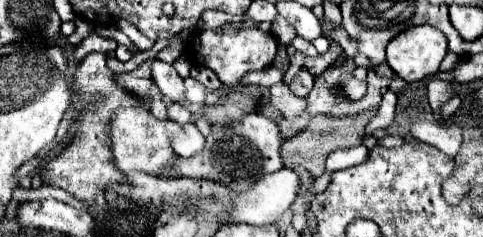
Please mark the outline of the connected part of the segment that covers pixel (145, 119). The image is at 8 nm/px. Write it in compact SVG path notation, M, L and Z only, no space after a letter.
M136 107L118 109L110 125L110 137L112 137L114 163L124 173L142 171L150 175L162 175L178 159L178 155L170 145L170 121L160 121L146 109Z

